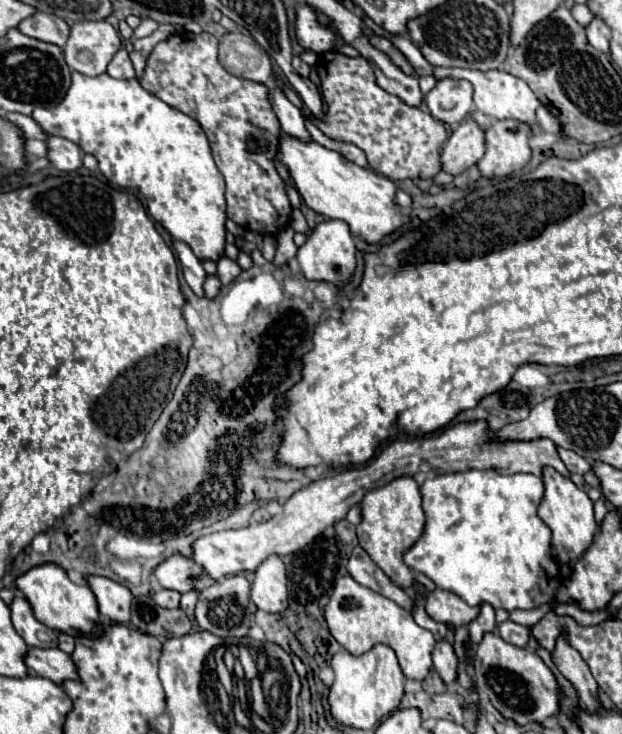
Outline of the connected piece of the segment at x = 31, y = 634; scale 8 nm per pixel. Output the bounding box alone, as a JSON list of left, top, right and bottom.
[11,592,57,648]

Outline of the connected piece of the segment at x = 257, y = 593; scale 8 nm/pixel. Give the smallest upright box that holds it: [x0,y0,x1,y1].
[251,556,287,614]

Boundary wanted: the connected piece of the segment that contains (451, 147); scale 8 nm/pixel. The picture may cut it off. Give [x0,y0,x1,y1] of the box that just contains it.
[441,116,485,176]

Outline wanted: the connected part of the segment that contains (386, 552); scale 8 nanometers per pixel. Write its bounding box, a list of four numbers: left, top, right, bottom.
[357,476,425,588]

